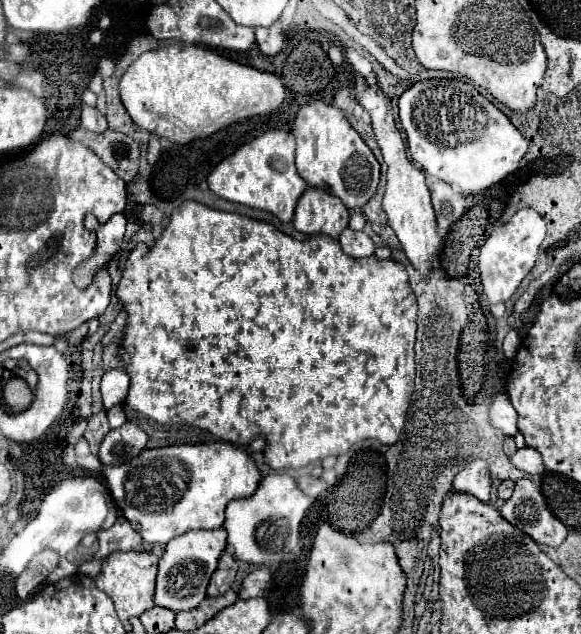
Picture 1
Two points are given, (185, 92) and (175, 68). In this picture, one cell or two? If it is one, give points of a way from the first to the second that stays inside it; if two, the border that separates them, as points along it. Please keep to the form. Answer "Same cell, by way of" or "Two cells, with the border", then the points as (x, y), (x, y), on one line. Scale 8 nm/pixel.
Same cell, by way of (175, 89)

